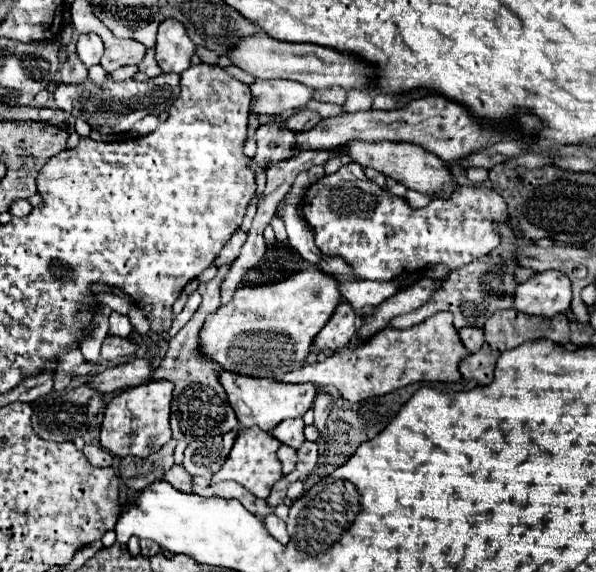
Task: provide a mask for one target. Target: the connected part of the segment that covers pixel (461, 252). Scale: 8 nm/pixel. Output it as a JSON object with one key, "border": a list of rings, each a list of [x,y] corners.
{"border":[[[358,163],[342,165],[336,173],[324,175],[312,183],[302,199],[302,213],[312,227],[316,245],[322,249],[322,253],[344,257],[354,267],[358,279],[374,281],[392,281],[394,277],[410,275],[418,269],[434,265],[446,265],[450,269],[468,265],[470,261],[480,259],[498,247],[498,227],[508,221],[508,205],[494,187],[458,185],[448,197],[436,197],[426,207],[414,209],[406,199],[396,197],[388,189],[382,189],[370,181],[364,175],[364,167]]]}

